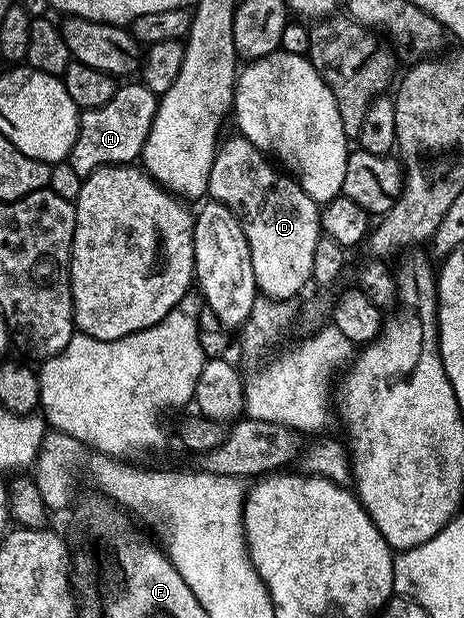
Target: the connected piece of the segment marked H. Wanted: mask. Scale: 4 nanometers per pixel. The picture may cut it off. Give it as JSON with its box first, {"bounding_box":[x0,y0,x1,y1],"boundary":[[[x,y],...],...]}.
{"bounding_box":[67,83,157,178],"boundary":[[[143,83],[121,84],[115,95],[102,103],[102,107],[83,110],[78,135],[68,153],[67,163],[80,178],[89,177],[95,169],[101,169],[104,165],[133,164],[144,152],[144,144],[154,123],[157,100],[157,94],[151,93]]]}

